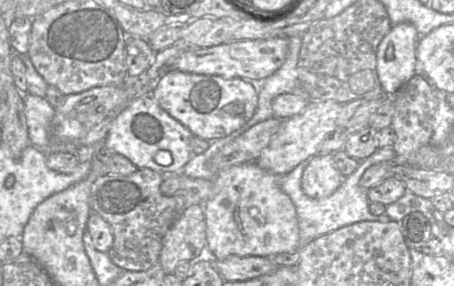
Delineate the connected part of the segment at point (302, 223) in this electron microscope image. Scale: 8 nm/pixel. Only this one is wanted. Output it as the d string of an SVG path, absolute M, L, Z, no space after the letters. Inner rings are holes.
M393 146L380 149L377 148L369 157L360 161L358 168L352 174L344 176L346 178L344 178L343 183L333 194L321 199L310 198L305 195L302 190L301 178L306 162L298 164L288 174L280 176L280 187L290 197L296 208L299 226L300 247L305 246L306 244L324 234L357 222L377 221L381 223L387 223L392 221L392 219L386 214L374 215L369 211L370 201L367 196L368 189L362 188L359 184L359 181L365 170L367 170L369 167L383 161L393 161L395 159L396 153Z

